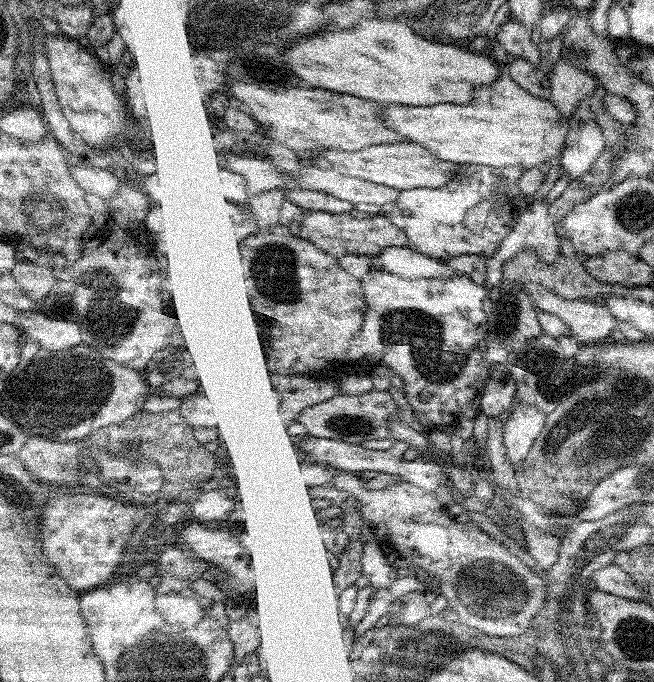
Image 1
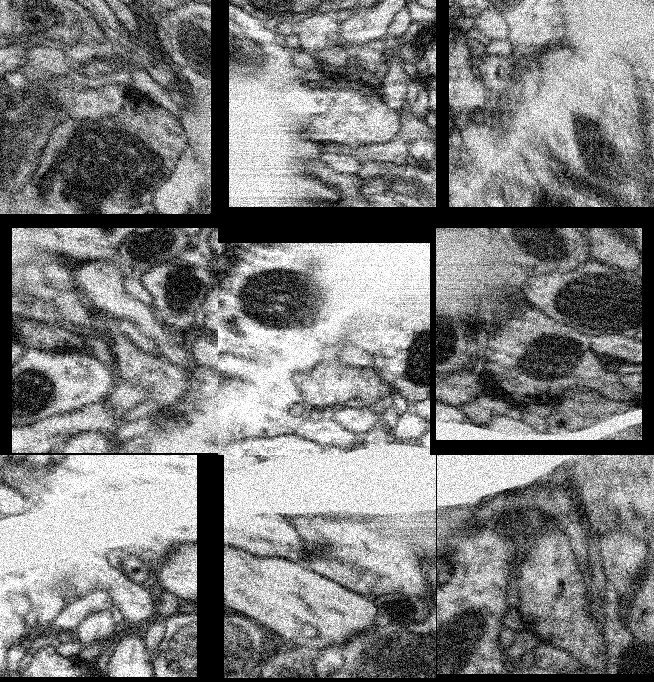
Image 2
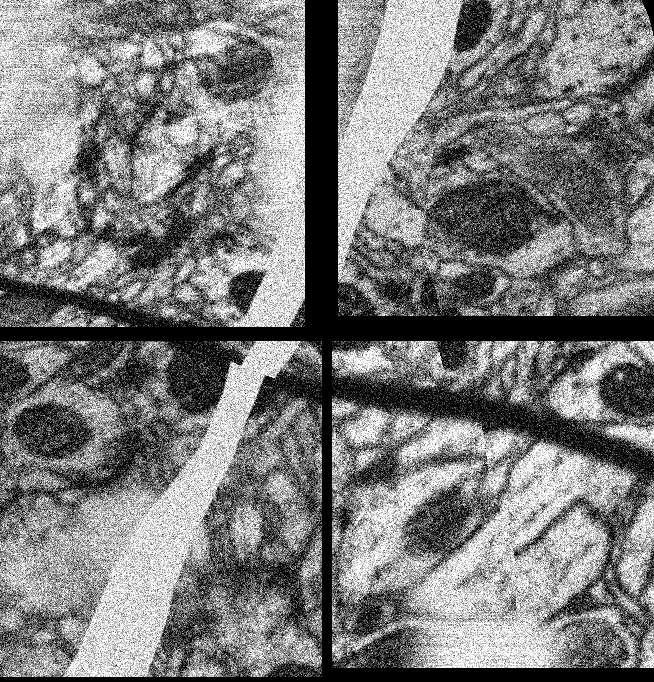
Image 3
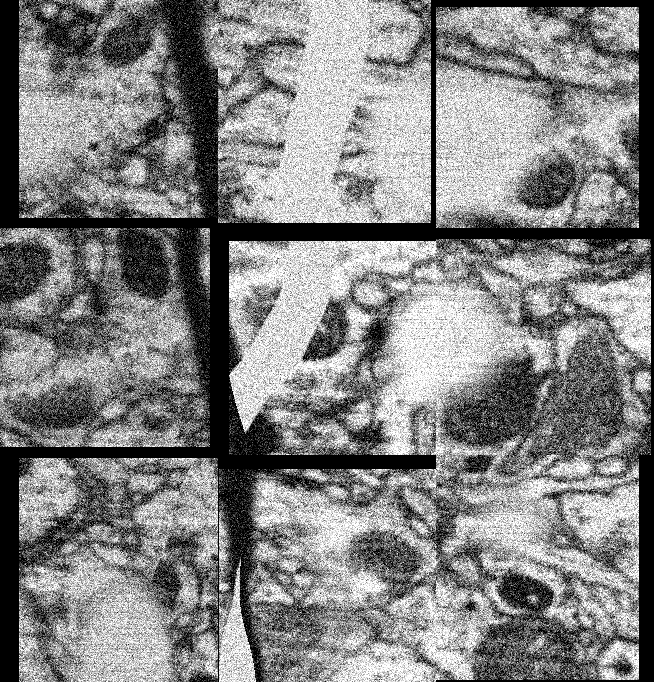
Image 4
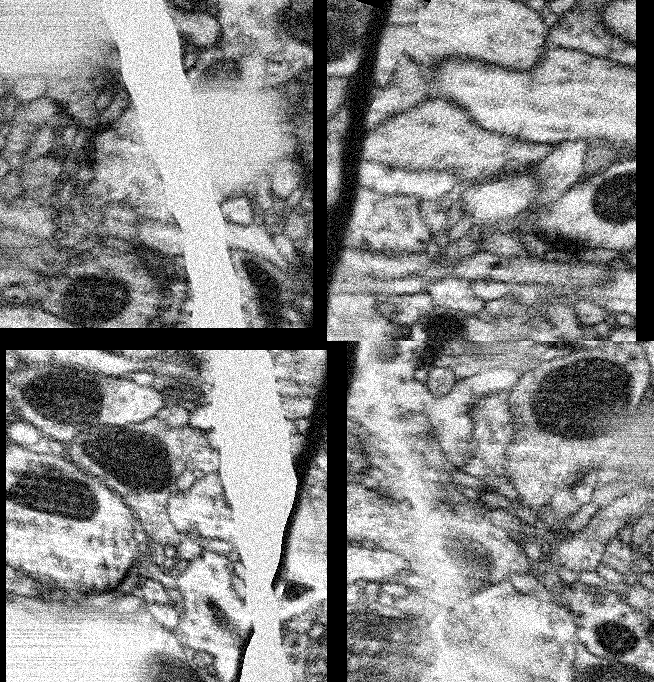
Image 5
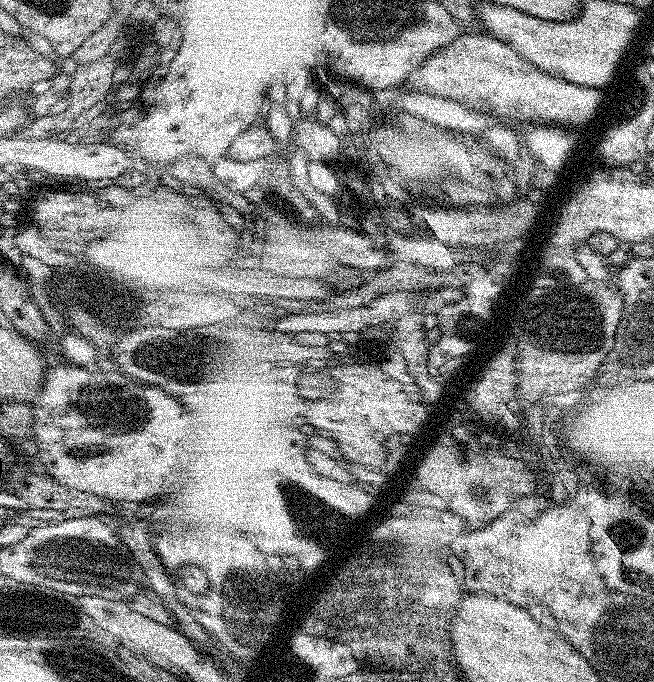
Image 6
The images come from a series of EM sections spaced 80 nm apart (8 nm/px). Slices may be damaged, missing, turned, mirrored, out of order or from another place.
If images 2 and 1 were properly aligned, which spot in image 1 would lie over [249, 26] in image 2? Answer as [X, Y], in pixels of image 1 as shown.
[467, 615]

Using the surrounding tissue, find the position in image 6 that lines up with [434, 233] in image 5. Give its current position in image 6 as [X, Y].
[525, 179]

